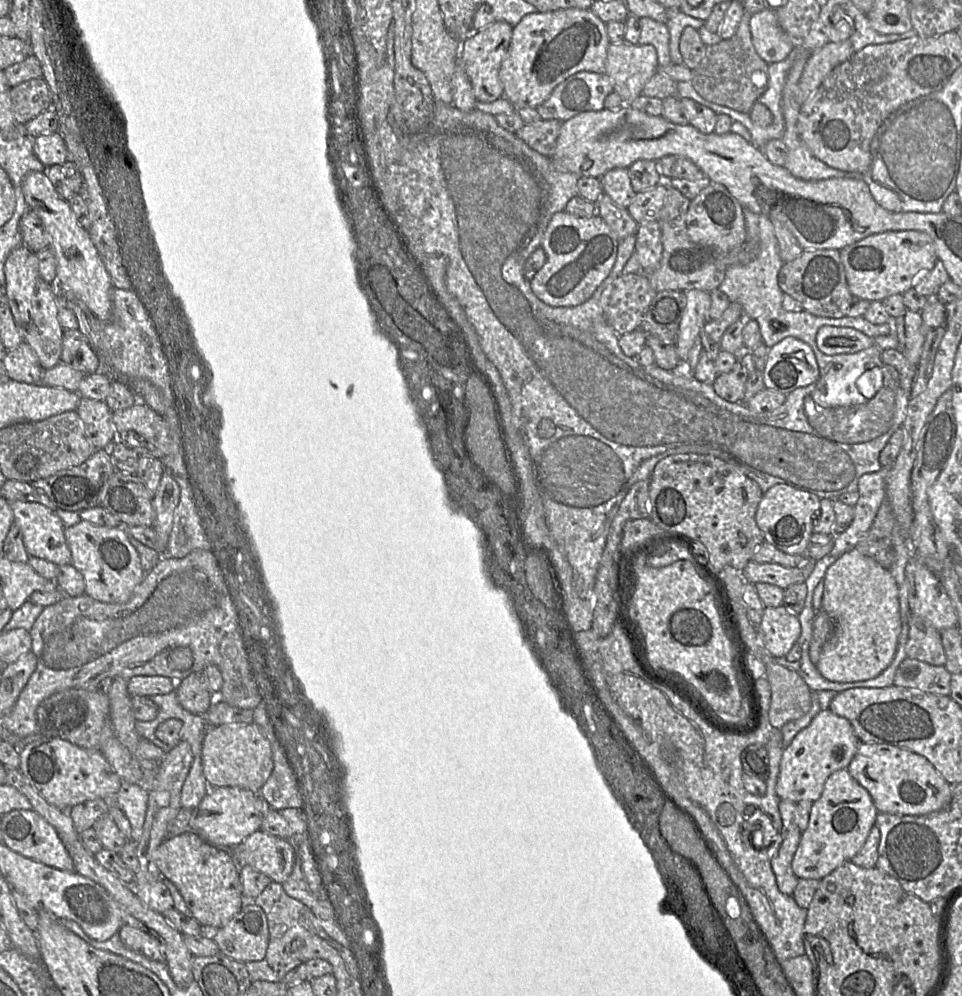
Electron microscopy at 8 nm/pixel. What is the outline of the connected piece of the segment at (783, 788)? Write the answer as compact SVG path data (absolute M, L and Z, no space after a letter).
M822 709L812 719L810 724L802 729L783 750L780 771L776 784L776 793L779 798L798 803L802 800L815 802L823 792L827 778L839 769L847 769L860 744L850 722L829 709Z

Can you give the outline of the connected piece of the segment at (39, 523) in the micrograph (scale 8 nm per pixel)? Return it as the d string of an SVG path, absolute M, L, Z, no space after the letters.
M15 501L9 503L14 521L21 531L21 536L29 557L36 557L62 566L71 563L71 551L64 537L64 526L51 510L34 502Z

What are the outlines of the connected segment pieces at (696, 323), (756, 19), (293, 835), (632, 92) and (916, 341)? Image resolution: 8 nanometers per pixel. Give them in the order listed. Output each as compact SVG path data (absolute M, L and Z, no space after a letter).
M698 289L683 292L685 292L686 305L674 344L680 361L687 363L690 349L699 337L705 323L710 320L708 315L711 295L710 292Z
M769 9L751 16L750 30L757 54L768 64L785 60L795 47L795 41L782 29L775 12Z
M286 808L279 812L282 814L286 822L288 823L288 835L285 839L291 845L294 852L294 864L292 872L289 877L283 883L281 883L284 891L288 896L300 901L312 911L319 925L328 936L330 936L333 940L335 940L343 947L348 948L347 940L344 938L335 923L333 912L326 899L324 889L322 888L318 873L315 868L315 864L307 839L307 832L302 809Z
M610 43L607 49L606 75L625 105L642 95L645 84L658 72L657 51L645 44Z
M906 310L902 316L896 318L895 335L899 343L898 349L917 367L924 343L921 312Z

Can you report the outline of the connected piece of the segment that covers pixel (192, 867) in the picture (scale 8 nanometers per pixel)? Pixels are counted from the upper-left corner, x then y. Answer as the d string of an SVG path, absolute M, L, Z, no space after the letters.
M186 832L166 839L154 852L153 861L163 879L170 881L181 894L189 915L205 928L213 931L224 925L243 907L243 889L240 879L240 866L231 854L219 850L206 842L195 832Z

